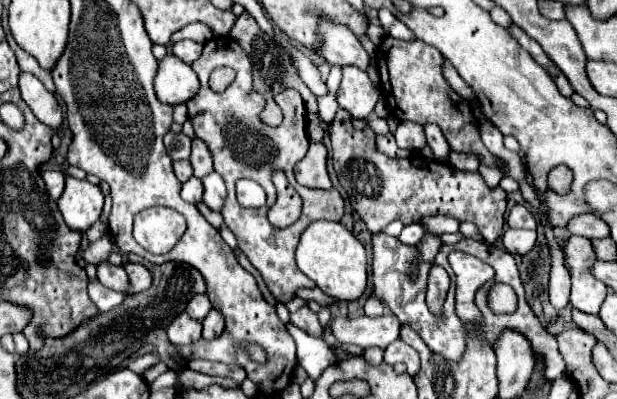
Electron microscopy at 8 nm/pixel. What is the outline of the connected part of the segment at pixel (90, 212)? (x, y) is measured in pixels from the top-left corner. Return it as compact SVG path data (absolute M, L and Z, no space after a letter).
M66 177L66 187L62 197L58 199L58 209L66 225L74 231L88 231L92 223L100 219L100 211L104 205L104 195L98 185L90 181L80 181L74 177Z

